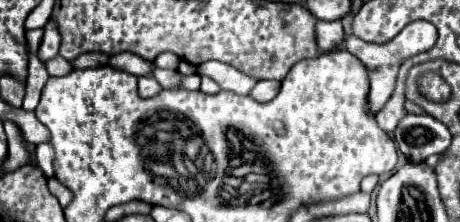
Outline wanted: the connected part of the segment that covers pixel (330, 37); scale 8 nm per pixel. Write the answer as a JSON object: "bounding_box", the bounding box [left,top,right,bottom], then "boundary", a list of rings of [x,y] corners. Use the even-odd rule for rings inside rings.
{"bounding_box":[316,20,344,52],"boundary":[[[338,20],[334,22],[318,22],[316,26],[316,38],[322,52],[332,52],[342,46],[344,42],[344,28]]]}

